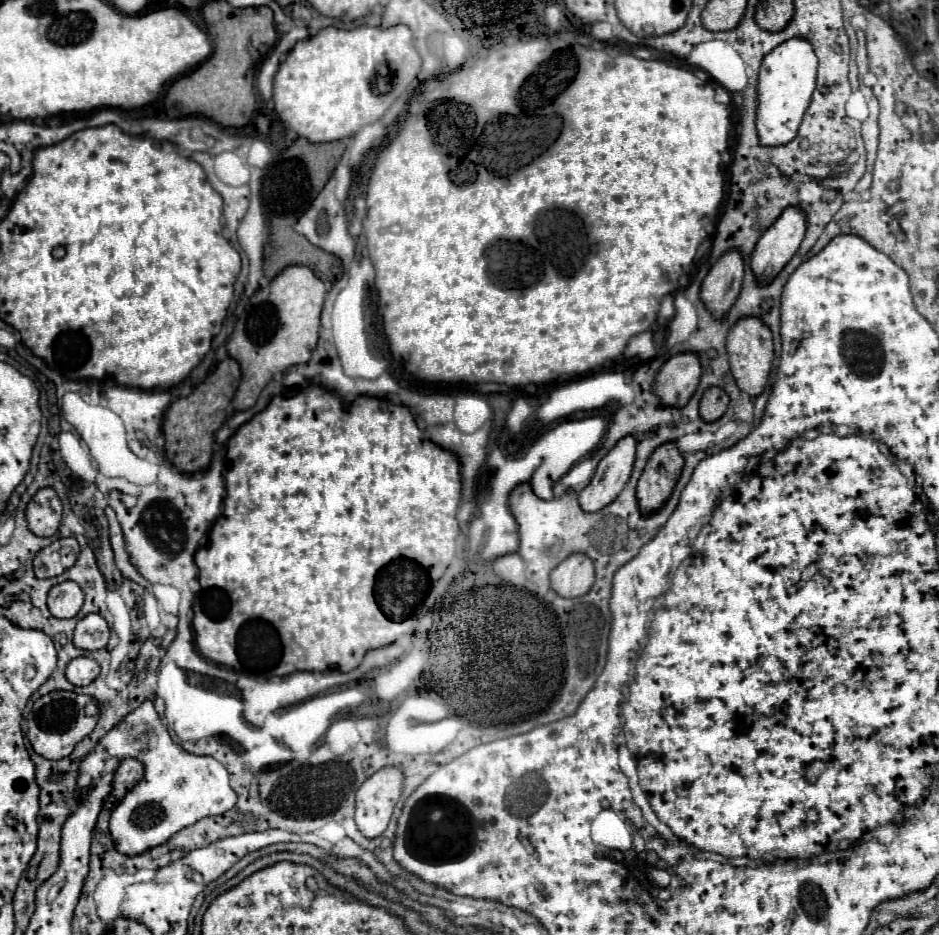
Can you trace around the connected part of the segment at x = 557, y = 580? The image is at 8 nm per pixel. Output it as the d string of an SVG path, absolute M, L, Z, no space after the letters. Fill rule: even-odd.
M571 554L567 556L553 572L551 572L551 588L563 598L577 598L595 582L593 562L587 554Z

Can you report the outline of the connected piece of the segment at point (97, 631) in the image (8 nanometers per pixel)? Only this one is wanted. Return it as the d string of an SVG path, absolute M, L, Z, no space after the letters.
M87 614L81 618L73 632L73 644L83 650L101 650L109 642L109 626L101 614Z

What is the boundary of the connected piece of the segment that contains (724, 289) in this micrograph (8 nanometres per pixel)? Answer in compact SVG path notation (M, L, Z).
M737 248L727 250L709 270L701 284L701 300L717 318L733 306L743 280L743 258Z

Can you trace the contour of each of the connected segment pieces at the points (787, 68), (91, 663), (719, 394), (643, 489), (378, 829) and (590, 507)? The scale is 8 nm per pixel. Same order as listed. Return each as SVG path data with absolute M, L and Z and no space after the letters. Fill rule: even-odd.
M791 38L773 48L761 62L759 82L757 82L757 132L765 146L777 146L791 142L797 134L801 118L809 106L811 94L815 90L817 56L807 38Z
M75 658L69 662L67 666L67 680L75 686L89 686L89 682L93 682L101 672L101 666L97 664L97 660L93 658Z
M711 386L703 392L703 398L701 398L701 406L699 406L699 414L703 420L707 422L713 422L713 420L719 420L725 410L729 406L729 396L723 388L719 386Z
M665 442L655 448L637 482L637 500L643 514L655 512L665 504L681 476L683 462L677 442Z
M385 766L367 778L357 790L355 822L369 836L381 836L393 816L395 804L401 798L405 774L397 766Z
M627 434L601 458L593 480L579 494L579 504L585 512L601 510L601 506L607 506L617 498L633 470L635 450L637 440Z

